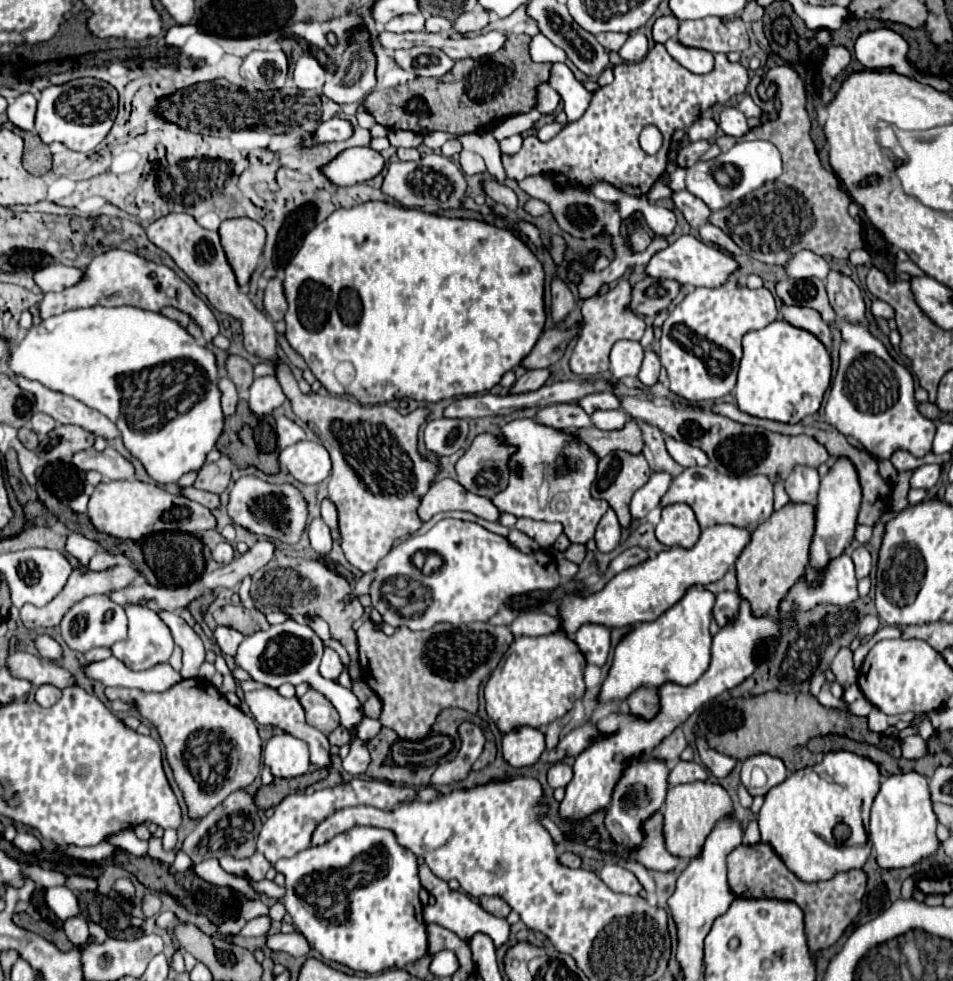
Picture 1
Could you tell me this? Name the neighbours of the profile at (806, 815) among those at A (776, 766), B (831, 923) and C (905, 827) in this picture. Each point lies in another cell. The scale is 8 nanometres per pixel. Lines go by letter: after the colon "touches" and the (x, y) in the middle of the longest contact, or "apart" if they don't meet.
A: touches (778, 784)
B: touches (796, 874)
C: touches (869, 816)

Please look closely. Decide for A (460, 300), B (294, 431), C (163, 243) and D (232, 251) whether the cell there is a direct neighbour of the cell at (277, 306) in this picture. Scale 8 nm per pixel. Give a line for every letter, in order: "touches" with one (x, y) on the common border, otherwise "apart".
A: touches (285, 297)
B: apart
C: touches (269, 317)
D: apart

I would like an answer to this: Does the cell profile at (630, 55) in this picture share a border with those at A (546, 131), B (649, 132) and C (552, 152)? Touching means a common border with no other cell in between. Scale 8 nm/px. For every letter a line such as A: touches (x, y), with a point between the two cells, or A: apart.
A: apart
B: apart
C: touches (638, 61)

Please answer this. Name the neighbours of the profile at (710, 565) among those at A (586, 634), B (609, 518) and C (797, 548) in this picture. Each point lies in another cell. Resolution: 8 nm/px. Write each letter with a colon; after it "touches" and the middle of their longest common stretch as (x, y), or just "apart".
A: touches (592, 622)
B: apart
C: touches (744, 548)

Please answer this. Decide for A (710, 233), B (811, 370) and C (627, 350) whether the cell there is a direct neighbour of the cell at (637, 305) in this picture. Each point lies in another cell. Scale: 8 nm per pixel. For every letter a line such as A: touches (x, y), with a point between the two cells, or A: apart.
A: apart
B: apart
C: apart

